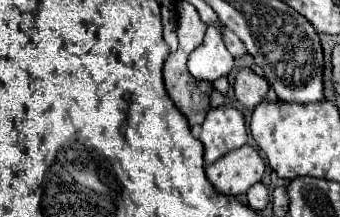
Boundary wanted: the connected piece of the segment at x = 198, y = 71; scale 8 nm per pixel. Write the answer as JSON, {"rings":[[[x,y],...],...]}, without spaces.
{"rings":[[[208,27],[202,45],[190,53],[188,71],[198,81],[214,83],[216,79],[226,77],[232,71],[232,65],[234,65],[234,57],[224,47],[220,39],[220,31]]]}

